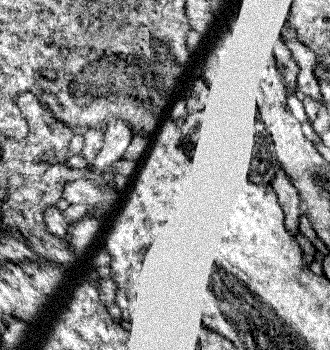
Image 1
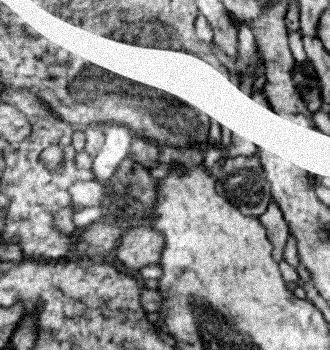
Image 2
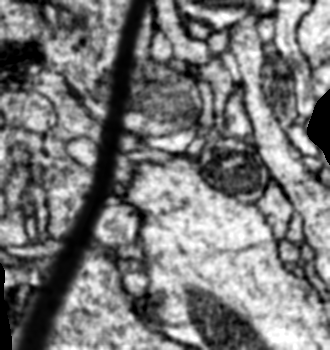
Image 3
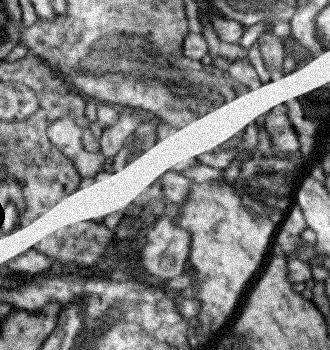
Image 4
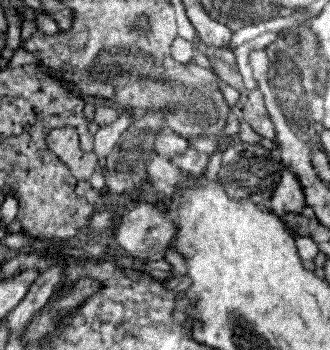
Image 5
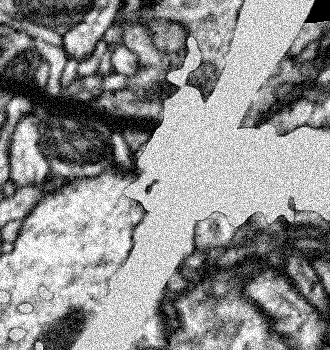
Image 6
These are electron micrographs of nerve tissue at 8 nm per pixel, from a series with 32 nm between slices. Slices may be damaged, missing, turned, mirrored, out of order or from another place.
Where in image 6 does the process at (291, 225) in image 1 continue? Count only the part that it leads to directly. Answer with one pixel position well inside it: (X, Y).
(25, 164)

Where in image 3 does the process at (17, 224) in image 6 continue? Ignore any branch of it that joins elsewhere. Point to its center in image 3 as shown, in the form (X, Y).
(289, 253)

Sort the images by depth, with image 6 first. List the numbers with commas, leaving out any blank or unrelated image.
6, 5, 4, 3, 2, 1

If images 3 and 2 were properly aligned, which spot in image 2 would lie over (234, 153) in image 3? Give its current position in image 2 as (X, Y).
(242, 169)

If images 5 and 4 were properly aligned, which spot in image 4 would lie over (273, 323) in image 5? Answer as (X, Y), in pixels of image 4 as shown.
(258, 338)

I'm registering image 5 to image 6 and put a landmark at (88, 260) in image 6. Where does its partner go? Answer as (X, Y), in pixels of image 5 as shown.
(237, 281)

